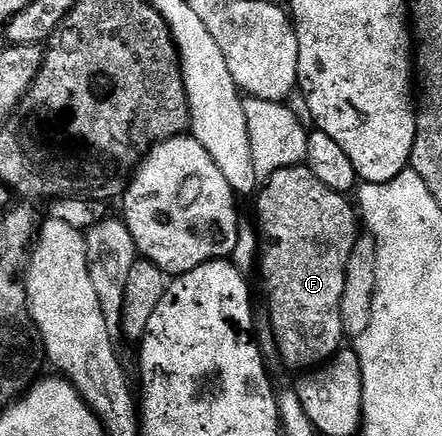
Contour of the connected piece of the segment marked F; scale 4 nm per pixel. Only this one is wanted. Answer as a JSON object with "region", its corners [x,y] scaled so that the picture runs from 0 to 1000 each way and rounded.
{"region":[[[690,376],[624,392],[581,438],[581,454],[581,599],[588,615],[593,606],[593,647],[602,654],[602,693],[611,700],[611,757],[620,764],[640,835],[672,853],[699,853],[744,830],[778,784],[769,688],[778,679],[787,596],[814,544],[814,491],[785,447],[762,445],[751,431],[724,422]]]}

